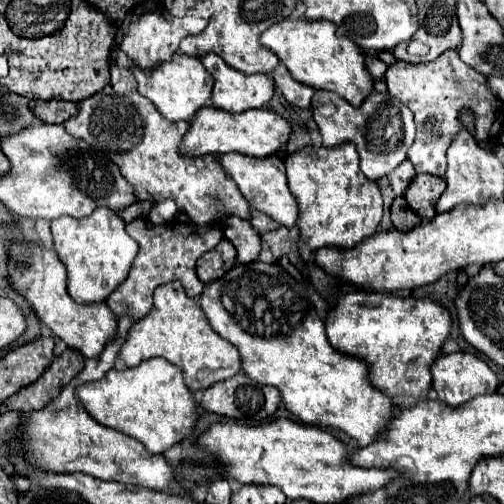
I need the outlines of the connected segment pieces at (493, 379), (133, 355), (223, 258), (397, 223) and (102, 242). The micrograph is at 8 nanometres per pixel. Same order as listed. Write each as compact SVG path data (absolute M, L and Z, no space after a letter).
M450 353L450 355L440 355L434 363L432 363L432 389L436 391L438 399L442 403L446 403L448 407L458 407L466 401L470 401L476 395L486 395L486 393L494 393L498 389L498 377L496 373L488 367L488 363L474 355L474 353Z
M178 281L160 285L154 293L152 311L132 325L122 349L120 359L128 367L136 367L140 361L150 357L164 357L172 365L186 371L186 387L190 391L206 389L218 381L224 381L240 371L238 349L224 341L204 317L200 305L190 299Z
M224 239L210 253L204 253L198 259L198 277L204 283L210 283L220 275L224 275L228 269L232 269L234 263L236 263L236 249L228 239Z
M396 197L392 203L392 223L398 231L408 233L412 231L416 225L422 223L422 219L408 207L408 203L404 201L404 197Z
M96 209L96 213L74 219L60 217L52 221L54 249L68 271L68 293L76 303L98 303L124 281L138 253L138 243L126 233L126 223L112 209Z

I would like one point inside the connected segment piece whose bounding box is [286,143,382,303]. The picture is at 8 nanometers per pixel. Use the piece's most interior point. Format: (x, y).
(339, 206)

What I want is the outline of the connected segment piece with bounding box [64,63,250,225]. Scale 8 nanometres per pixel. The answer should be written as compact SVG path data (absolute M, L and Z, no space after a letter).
M126 63L124 65L112 65L110 69L110 83L100 91L94 93L92 97L80 101L78 105L78 115L64 121L64 129L76 137L86 141L92 149L102 151L106 157L110 157L122 171L124 179L136 189L136 197L138 201L164 201L164 199L176 199L178 207L182 211L188 213L188 217L196 223L196 225L204 225L204 223L212 223L214 215L216 217L224 217L224 215L238 215L242 219L248 219L250 211L248 211L248 203L242 197L242 193L236 189L234 181L224 173L220 161L216 155L204 155L202 157L182 157L178 153L178 145L180 139L184 137L184 133L188 131L188 121L168 121L166 117L162 117L156 107L142 97L136 91L136 81L130 75Z

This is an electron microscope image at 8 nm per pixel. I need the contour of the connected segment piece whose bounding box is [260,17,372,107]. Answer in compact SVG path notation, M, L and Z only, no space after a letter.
M288 17L270 25L268 31L260 35L260 43L276 53L290 75L304 85L334 91L354 107L372 93L372 77L364 67L364 57L358 45L354 45L348 37L338 37L336 25L330 21L302 21Z

